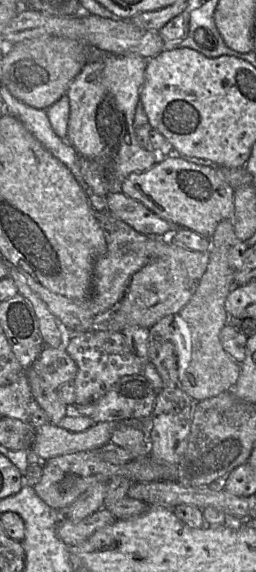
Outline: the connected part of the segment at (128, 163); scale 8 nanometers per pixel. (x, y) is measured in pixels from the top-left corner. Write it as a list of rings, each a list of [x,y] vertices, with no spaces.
[[[107,54],[99,61],[86,63],[66,92],[70,103],[67,141],[81,157],[88,158],[103,168],[110,183],[110,192],[121,192],[126,177],[133,172],[147,171],[161,158],[152,149],[145,149],[138,144],[134,127],[135,110],[145,82],[147,60],[139,55]]]

